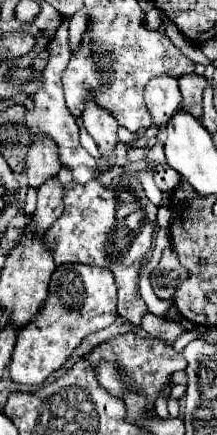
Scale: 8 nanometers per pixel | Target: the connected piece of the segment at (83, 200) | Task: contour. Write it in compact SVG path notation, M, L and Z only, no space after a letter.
M128 175L114 179L112 187L102 187L96 179L86 183L86 187L68 183L64 187L64 213L52 225L52 231L44 235L44 247L52 251L56 265L98 265L114 273L118 285L118 315L132 325L140 325L142 317L148 313L138 293L138 269L158 229L156 209L158 207L148 201L142 185Z

